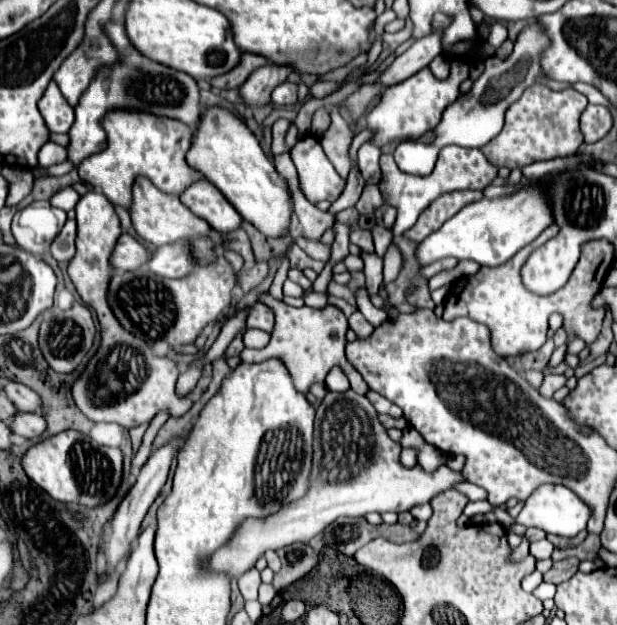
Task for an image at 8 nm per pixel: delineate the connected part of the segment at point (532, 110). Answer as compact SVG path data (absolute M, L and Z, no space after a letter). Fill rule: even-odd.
M543 85L529 87L521 99L517 99L505 113L503 131L491 139L481 151L497 167L525 167L535 161L575 155L577 147L583 143L579 131L579 117L587 107L587 97L567 87L563 91L551 91Z

